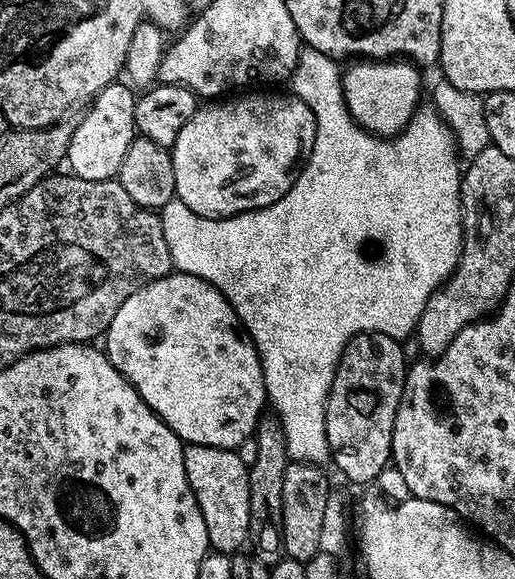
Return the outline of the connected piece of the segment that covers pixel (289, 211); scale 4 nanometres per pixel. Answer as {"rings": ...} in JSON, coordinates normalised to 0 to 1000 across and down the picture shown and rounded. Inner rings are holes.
{"rings":[[[590,79],[577,98],[577,112],[573,124],[565,128],[561,149],[579,171],[592,174],[592,181],[600,181],[600,188],[608,188],[612,242],[594,282],[588,283],[579,306],[559,330],[538,347],[530,347],[530,354],[509,358],[497,364],[478,364],[466,371],[447,371],[441,378],[408,378],[396,371],[375,368],[375,361],[367,361],[367,354],[359,354],[359,347],[351,347],[346,340],[326,347],[307,366],[313,396],[320,396],[320,416],[328,423],[334,463],[340,468],[367,472],[375,478],[390,478],[414,491],[439,513],[445,527],[452,527],[466,558],[480,572],[480,580],[495,591],[524,701],[528,705],[534,701],[532,715],[538,718],[542,732],[550,736],[559,788],[575,800],[627,803],[641,794],[643,777],[631,748],[635,682],[643,675],[650,639],[658,629],[658,618],[674,601],[674,591],[685,580],[711,572],[748,575],[777,589],[790,589],[796,579],[800,584],[808,577],[817,541],[825,541],[825,527],[833,520],[833,513],[841,513],[845,501],[860,494],[872,477],[883,470],[883,459],[899,428],[899,356],[895,354],[899,306],[895,282],[891,288],[891,261],[901,268],[901,276],[911,278],[918,271],[926,271],[926,264],[934,264],[953,252],[953,238],[950,221],[942,216],[936,169],[928,162],[887,154],[878,143],[860,140],[854,145],[845,157],[845,185],[860,197],[862,207],[841,187],[821,181],[806,193],[794,216],[786,216],[786,223],[773,233],[738,237],[699,219],[685,200],[674,193],[660,111],[641,95]]]}

